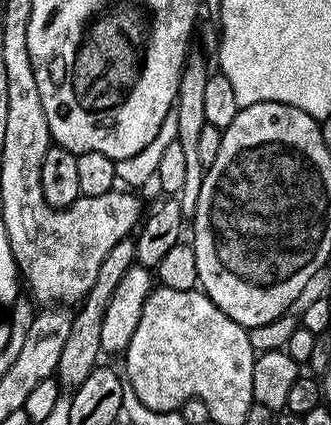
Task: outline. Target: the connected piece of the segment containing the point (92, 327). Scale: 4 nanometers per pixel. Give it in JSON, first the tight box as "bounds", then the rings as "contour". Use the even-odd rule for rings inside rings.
{"bounds":[55,237,137,391],"contour":[[[127,237],[119,240],[119,244],[115,244],[115,248],[111,248],[111,252],[107,252],[103,264],[99,264],[99,273],[95,276],[95,284],[91,284],[91,288],[76,307],[71,320],[71,332],[67,335],[63,352],[59,356],[55,377],[66,391],[77,390],[79,384],[83,384],[83,380],[87,380],[87,376],[91,376],[93,369],[102,361],[103,316],[107,316],[107,304],[111,304],[111,296],[115,292],[115,288],[119,288],[119,280],[123,280],[127,268],[134,266],[136,261],[137,243],[132,237]]]}

